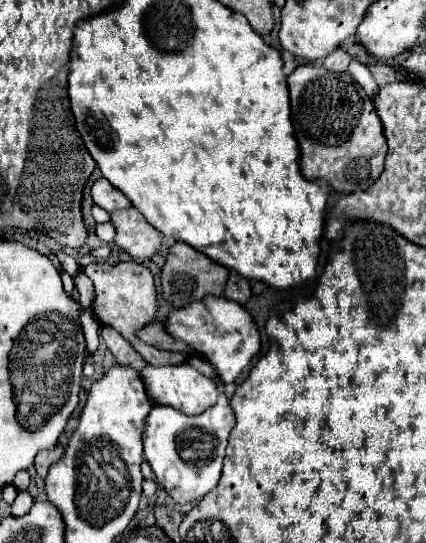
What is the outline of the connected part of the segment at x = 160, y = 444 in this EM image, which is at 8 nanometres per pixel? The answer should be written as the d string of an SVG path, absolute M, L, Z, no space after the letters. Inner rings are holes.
M191 354L187 362L201 374L207 374L207 378L215 380L219 390L217 404L199 416L187 416L183 412L173 410L171 406L153 406L147 418L147 428L143 432L147 462L153 468L161 488L179 504L199 502L209 490L213 490L219 484L227 438L235 426L233 408L225 396L225 386L217 376L215 368L211 368L211 364L201 354Z

